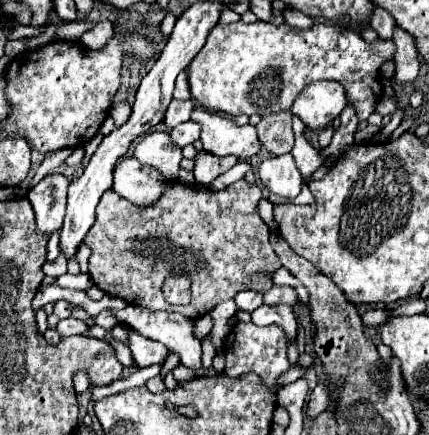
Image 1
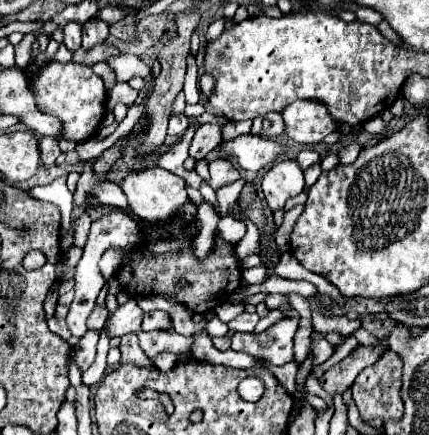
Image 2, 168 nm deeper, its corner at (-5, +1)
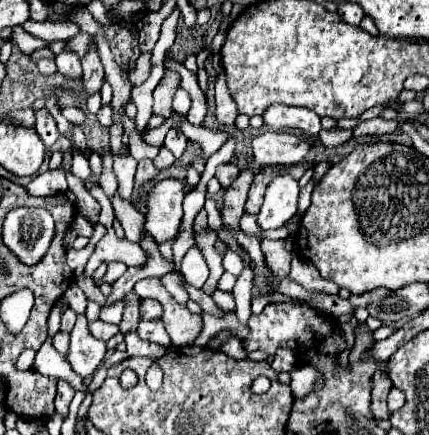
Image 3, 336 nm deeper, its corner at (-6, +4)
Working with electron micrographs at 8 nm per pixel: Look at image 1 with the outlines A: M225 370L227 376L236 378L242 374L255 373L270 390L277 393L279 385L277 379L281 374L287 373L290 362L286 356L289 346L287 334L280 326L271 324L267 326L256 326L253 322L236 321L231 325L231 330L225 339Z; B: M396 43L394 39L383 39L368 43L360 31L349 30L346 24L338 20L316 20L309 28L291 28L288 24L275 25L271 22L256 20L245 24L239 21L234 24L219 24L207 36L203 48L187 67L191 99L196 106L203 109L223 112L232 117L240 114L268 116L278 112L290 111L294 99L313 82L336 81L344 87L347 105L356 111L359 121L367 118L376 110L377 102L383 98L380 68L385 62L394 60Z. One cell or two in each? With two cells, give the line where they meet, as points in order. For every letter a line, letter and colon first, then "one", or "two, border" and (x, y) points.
A: one
B: one

